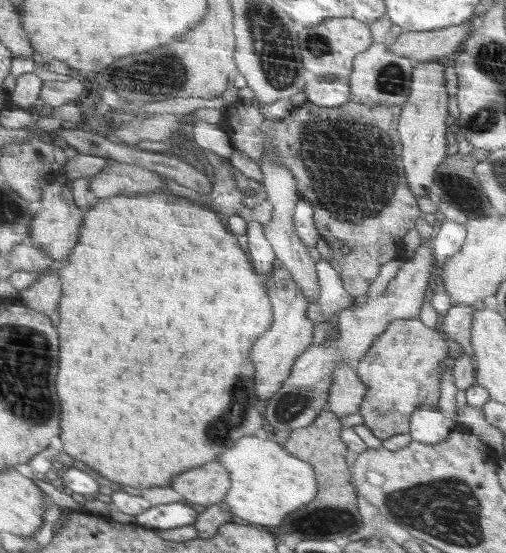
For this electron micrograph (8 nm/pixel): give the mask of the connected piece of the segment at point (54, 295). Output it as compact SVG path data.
M49 270L31 288L20 293L21 300L37 312L55 314L60 308L64 295L64 284L61 273Z

